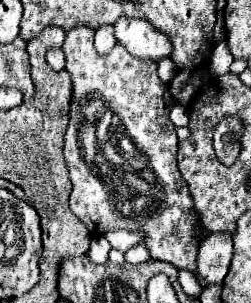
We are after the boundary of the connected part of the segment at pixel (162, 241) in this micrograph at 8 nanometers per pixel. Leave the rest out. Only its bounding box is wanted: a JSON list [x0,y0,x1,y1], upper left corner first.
[61,25,199,273]

